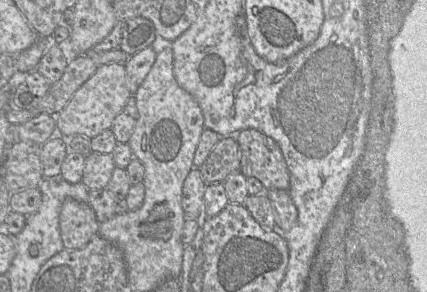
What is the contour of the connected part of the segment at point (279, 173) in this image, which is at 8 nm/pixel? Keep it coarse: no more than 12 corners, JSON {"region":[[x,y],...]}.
{"region":[[256,129],[236,134],[240,172],[289,189],[278,144]]}

